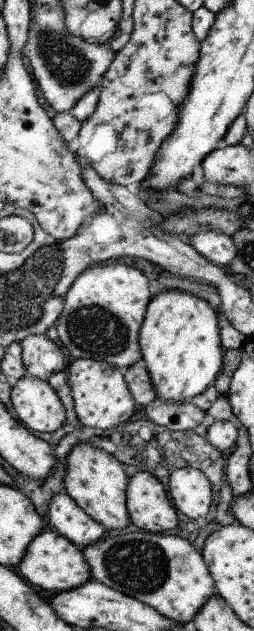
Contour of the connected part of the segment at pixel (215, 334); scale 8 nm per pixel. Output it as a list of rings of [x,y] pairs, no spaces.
[[[179,289],[164,290],[151,298],[139,331],[139,344],[161,400],[190,401],[212,385],[223,364],[218,314],[205,299]]]

